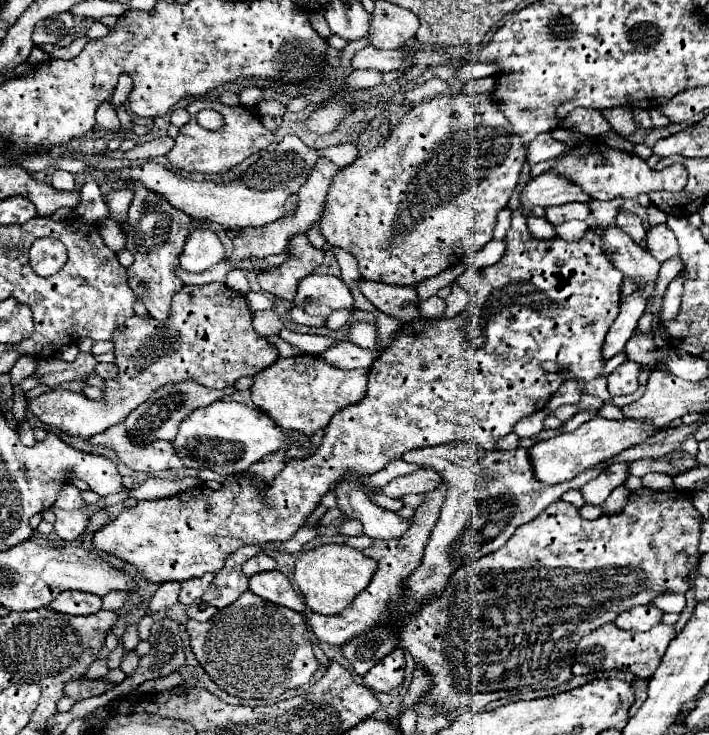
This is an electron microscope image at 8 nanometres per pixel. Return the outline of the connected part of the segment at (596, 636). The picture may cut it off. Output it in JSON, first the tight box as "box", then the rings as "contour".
{"box":[574,623,676,679],"contour":[[[606,623],[604,627],[596,629],[592,635],[586,635],[576,649],[574,655],[574,675],[590,675],[594,671],[610,671],[610,669],[620,669],[634,673],[636,679],[650,679],[656,667],[660,665],[660,659],[668,647],[668,643],[676,637],[676,627],[674,625],[656,625],[646,633],[636,633],[636,631],[622,631],[614,623]]]}

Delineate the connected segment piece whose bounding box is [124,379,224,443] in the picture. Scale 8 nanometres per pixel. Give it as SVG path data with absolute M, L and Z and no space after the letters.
M192 379L182 381L182 383L168 383L164 387L160 387L160 391L154 391L140 407L136 407L128 417L126 417L126 427L132 439L140 441L140 443L152 443L152 441L172 441L176 439L178 433L178 425L194 411L200 407L206 407L210 403L214 403L216 399L222 399L224 391L218 389L208 389Z

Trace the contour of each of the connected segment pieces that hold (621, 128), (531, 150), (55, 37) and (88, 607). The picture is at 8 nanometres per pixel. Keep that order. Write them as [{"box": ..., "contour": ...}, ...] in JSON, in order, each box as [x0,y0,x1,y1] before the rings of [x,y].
[{"box":[602,107,638,137],"contour":[[[630,107],[604,109],[602,113],[610,123],[612,131],[622,135],[622,137],[628,137],[630,133],[634,133],[638,129],[636,123],[632,121],[632,109]]]},{"box":[528,131,568,165],"contour":[[[550,131],[548,133],[540,133],[528,145],[528,163],[530,165],[536,165],[540,161],[554,159],[560,153],[564,153],[566,149],[568,149],[568,145],[562,143],[562,141],[556,141]]]},{"box":[32,13,74,47],"contour":[[[64,13],[64,15],[52,15],[48,19],[42,19],[40,23],[36,23],[34,27],[34,33],[32,33],[32,43],[36,47],[42,47],[42,45],[56,45],[62,37],[66,37],[70,31],[74,29],[74,21],[72,21],[72,15],[70,13]]]},{"box":[50,591,102,615],"contour":[[[64,591],[50,603],[50,609],[66,615],[88,615],[102,609],[102,599],[84,591]]]}]

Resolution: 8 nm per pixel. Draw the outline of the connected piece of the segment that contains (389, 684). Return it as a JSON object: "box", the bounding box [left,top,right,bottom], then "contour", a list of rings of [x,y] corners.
{"box":[364,649,404,693],"contour":[[[394,649],[390,655],[386,655],[380,663],[376,663],[366,675],[364,675],[364,685],[388,693],[390,689],[402,685],[404,681],[404,651]]]}

